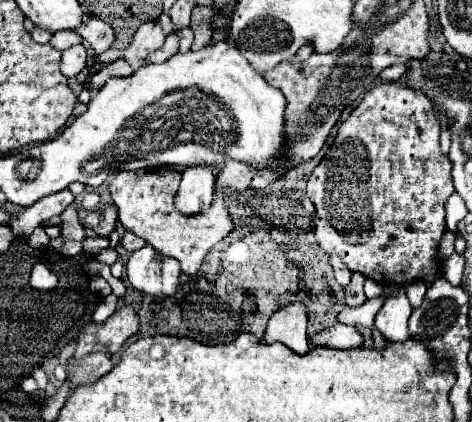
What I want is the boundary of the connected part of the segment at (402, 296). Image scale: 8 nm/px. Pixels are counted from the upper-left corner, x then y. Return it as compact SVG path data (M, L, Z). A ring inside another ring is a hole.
M405 287L389 295L375 317L375 327L383 333L387 341L405 341L409 337L407 319L411 315L411 303L407 299Z

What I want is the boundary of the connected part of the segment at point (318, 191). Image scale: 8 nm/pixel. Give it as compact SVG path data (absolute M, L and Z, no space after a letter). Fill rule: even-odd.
M383 81L383 83L377 83L375 87L371 87L365 93L359 107L349 115L347 121L341 123L339 133L335 137L335 143L329 147L329 151L325 153L321 163L313 169L313 173L307 181L307 195L309 195L309 199L313 201L315 209L317 209L315 237L317 237L319 247L323 251L327 251L329 255L339 255L351 271L357 271L357 273L381 283L383 287L387 287L387 285L409 285L409 283L415 283L415 281L423 281L423 283L431 285L441 273L439 241L445 233L445 201L455 191L453 181L451 181L451 159L447 155L443 155L441 149L439 149L439 131L441 131L441 125L439 125L433 101L423 91L411 89L407 85L399 85L395 81L393 83Z

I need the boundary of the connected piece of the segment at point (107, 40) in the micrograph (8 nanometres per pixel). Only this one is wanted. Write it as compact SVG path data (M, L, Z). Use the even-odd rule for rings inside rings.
M91 17L91 19L87 19L79 29L79 35L85 39L85 43L99 55L99 53L105 53L111 45L113 45L113 41L115 41L115 31L107 25L107 23L103 23L101 19L97 19L97 17Z

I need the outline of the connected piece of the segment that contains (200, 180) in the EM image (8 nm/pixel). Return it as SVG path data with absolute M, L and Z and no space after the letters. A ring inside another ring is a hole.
M191 165L183 171L183 179L181 179L181 187L179 193L175 197L177 201L177 209L181 213L199 213L199 209L207 209L207 205L211 205L211 197L213 197L213 169L207 165Z

